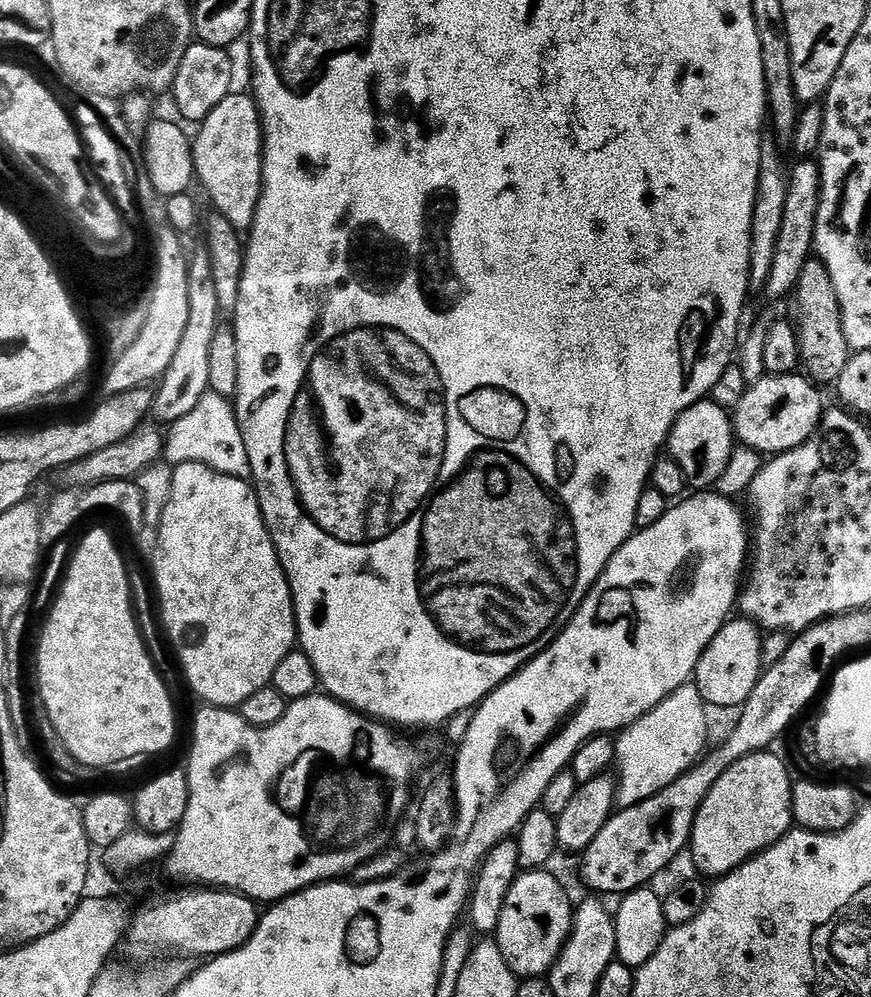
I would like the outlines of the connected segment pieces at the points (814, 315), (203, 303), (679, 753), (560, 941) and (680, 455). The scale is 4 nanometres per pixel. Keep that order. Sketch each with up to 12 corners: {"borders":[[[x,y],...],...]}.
{"borders":[[[810,258],[794,289],[800,364],[835,385],[850,349],[830,274]],[[207,251],[191,253],[190,314],[155,389],[171,426],[210,391],[210,342],[222,322]],[[683,684],[615,737],[614,803],[658,794],[705,755]],[[548,870],[502,902],[496,948],[517,978],[551,972],[574,904]],[[711,398],[680,415],[666,452],[693,489],[731,462],[729,413]]]}

